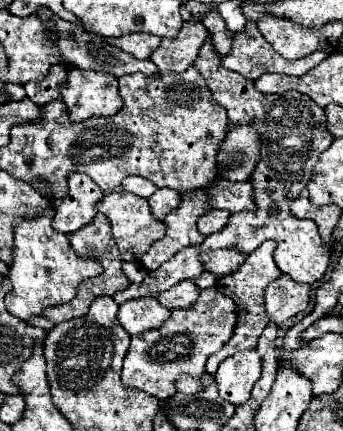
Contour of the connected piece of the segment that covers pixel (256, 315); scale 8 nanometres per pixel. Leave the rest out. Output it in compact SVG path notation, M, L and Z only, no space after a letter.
M265 241L261 247L257 247L257 249L245 259L245 263L243 263L237 271L227 273L225 277L219 277L219 279L217 279L217 291L221 291L223 295L231 297L231 299L237 303L237 307L239 307L239 319L237 319L235 335L231 337L231 341L229 341L221 351L214 353L213 357L207 361L207 373L215 375L215 371L217 371L217 367L219 367L219 361L223 361L223 359L235 355L235 353L239 353L239 351L255 349L259 335L261 335L263 329L267 327L269 317L267 317L267 313L265 313L265 309L263 309L263 289L265 289L265 285L269 285L271 281L275 281L275 279L281 275L279 267L275 265L273 251L275 251L275 241Z

